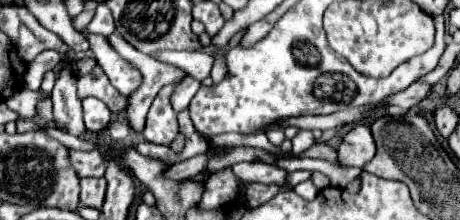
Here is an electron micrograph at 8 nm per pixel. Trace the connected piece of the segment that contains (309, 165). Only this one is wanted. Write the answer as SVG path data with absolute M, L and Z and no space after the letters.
M288 158L280 159L278 166L286 168L288 172L298 170L298 168L306 168L306 170L316 170L322 174L328 174L332 186L336 188L346 188L348 182L352 182L356 176L360 176L362 170L358 168L344 168L332 162L324 162L324 160L314 160L314 158Z

